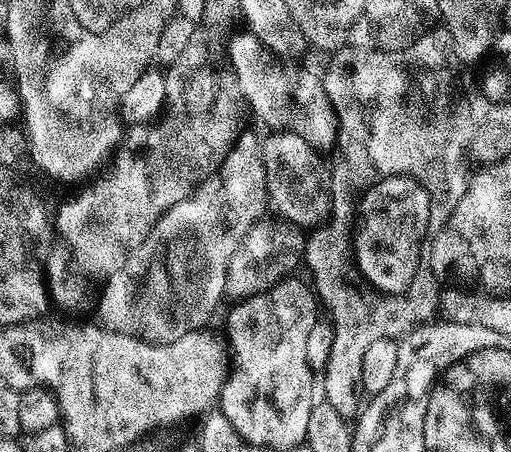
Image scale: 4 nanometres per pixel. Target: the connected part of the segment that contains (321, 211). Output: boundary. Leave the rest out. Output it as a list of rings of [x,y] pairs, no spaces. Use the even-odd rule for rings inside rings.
[[[281,131],[281,132],[274,132],[268,135],[267,139],[264,138],[262,142],[262,162],[265,164],[265,178],[266,178],[266,192],[267,192],[267,199],[269,200],[271,209],[273,208],[279,213],[277,214],[284,222],[292,225],[296,228],[305,230],[304,228],[308,228],[307,230],[315,229],[316,227],[320,226],[328,217],[330,213],[330,196],[328,191],[328,184],[326,181],[326,172],[325,169],[322,170],[322,164],[319,160],[321,158],[319,153],[314,149],[314,147],[310,146],[303,137],[296,136],[295,133],[290,131]]]

